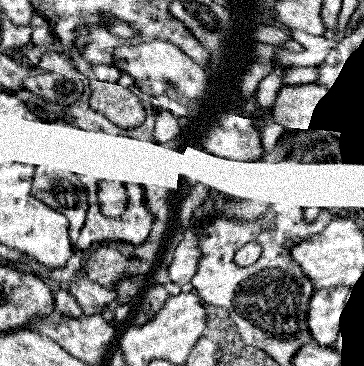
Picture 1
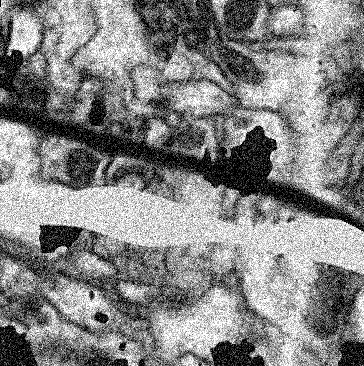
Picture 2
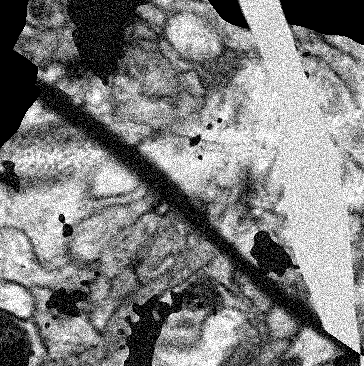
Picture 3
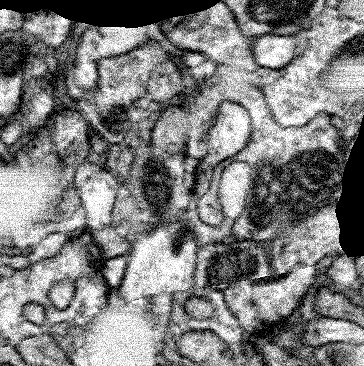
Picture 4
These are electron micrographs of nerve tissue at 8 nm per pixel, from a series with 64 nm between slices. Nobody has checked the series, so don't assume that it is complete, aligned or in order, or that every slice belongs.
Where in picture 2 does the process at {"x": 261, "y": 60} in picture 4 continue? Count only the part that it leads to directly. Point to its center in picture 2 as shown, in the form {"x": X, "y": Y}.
{"x": 26, "y": 32}

